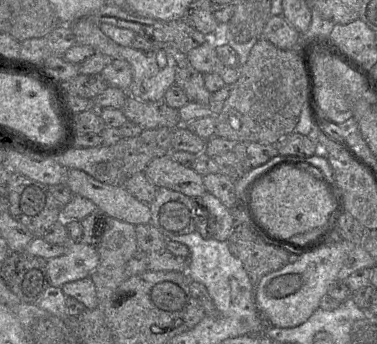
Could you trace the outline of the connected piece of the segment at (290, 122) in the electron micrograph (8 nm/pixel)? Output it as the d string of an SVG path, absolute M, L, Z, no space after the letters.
M263 38L256 40L245 64L239 67L239 78L230 87L230 94L216 117L215 136L233 142L256 142L276 145L281 139L295 132L300 114L307 99L314 94L310 62L306 62L297 49L284 50Z

